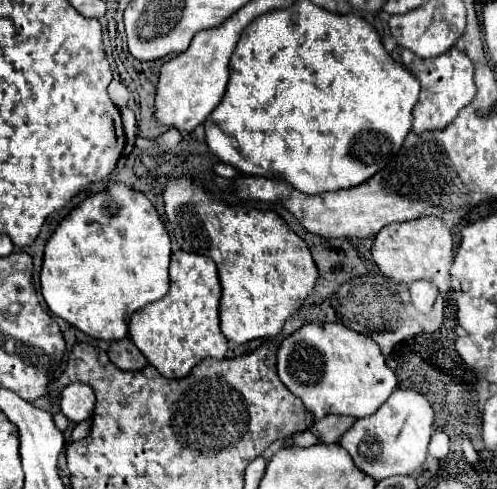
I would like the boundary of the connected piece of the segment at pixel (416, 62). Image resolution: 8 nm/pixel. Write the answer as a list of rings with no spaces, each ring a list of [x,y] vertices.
[[[399,49],[399,61],[409,67],[415,77],[421,81],[421,93],[419,93],[419,101],[413,107],[413,133],[423,133],[423,131],[439,131],[445,129],[455,117],[457,113],[471,103],[471,99],[475,97],[475,81],[473,81],[473,73],[475,67],[469,61],[469,57],[459,51],[459,49],[451,49],[449,53],[443,53],[441,57],[435,59],[421,59],[405,49]]]

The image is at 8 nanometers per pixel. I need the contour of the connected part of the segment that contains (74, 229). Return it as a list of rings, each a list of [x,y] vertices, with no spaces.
[[[123,183],[87,197],[75,207],[53,231],[45,245],[41,293],[51,313],[81,329],[85,335],[103,341],[119,341],[129,333],[133,313],[161,299],[169,289],[169,255],[171,241],[153,203]]]

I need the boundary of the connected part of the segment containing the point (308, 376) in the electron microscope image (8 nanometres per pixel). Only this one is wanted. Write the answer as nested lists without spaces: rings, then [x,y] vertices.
[[[307,323],[289,335],[277,351],[277,373],[315,419],[325,415],[369,417],[397,387],[397,377],[385,365],[379,345],[341,323]]]

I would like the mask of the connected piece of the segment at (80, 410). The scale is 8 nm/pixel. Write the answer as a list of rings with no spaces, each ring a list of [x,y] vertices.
[[[71,383],[61,393],[61,413],[71,425],[77,425],[91,417],[95,405],[93,389],[85,383]]]

